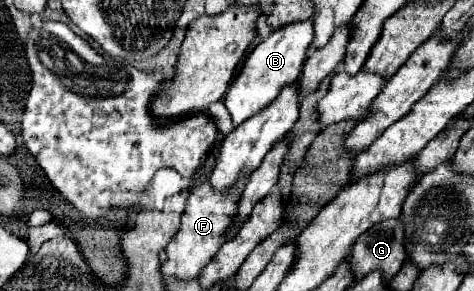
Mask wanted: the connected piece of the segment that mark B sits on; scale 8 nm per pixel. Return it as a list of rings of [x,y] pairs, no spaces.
[[[313,19],[307,21],[295,21],[285,27],[275,29],[267,39],[263,39],[247,57],[243,63],[239,75],[229,85],[229,91],[225,95],[225,105],[233,117],[233,125],[241,125],[245,119],[253,117],[261,109],[265,109],[283,89],[283,85],[293,83],[299,79],[303,71],[303,63],[307,59],[307,51],[313,43],[315,31],[313,31]]]

